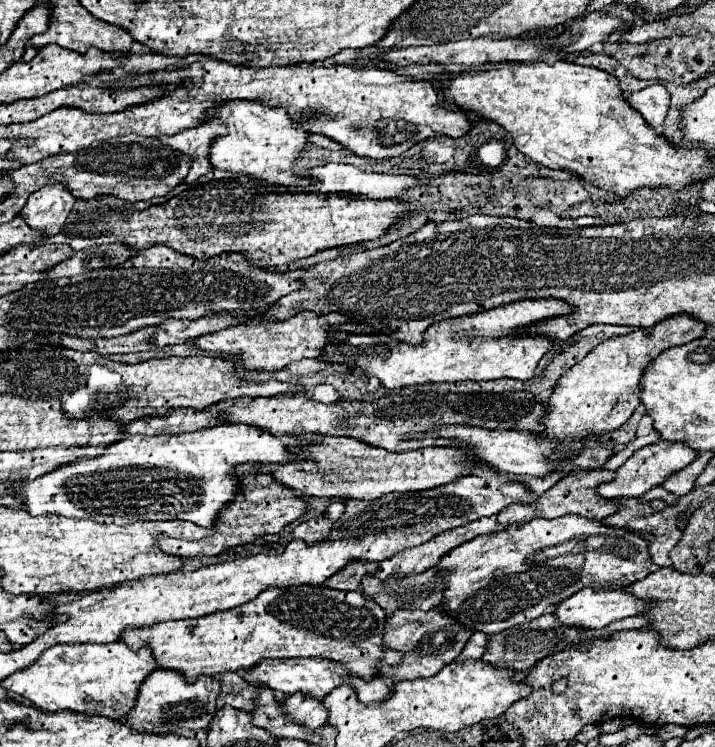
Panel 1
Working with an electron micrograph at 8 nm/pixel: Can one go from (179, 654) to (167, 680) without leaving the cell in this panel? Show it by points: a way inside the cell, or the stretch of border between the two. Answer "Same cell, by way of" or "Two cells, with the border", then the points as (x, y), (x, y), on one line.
Two cells, with the border (158, 668), (181, 673), (181, 675), (183, 675), (184, 677), (184, 680), (188, 682), (198, 681), (201, 677), (204, 676), (219, 679)

